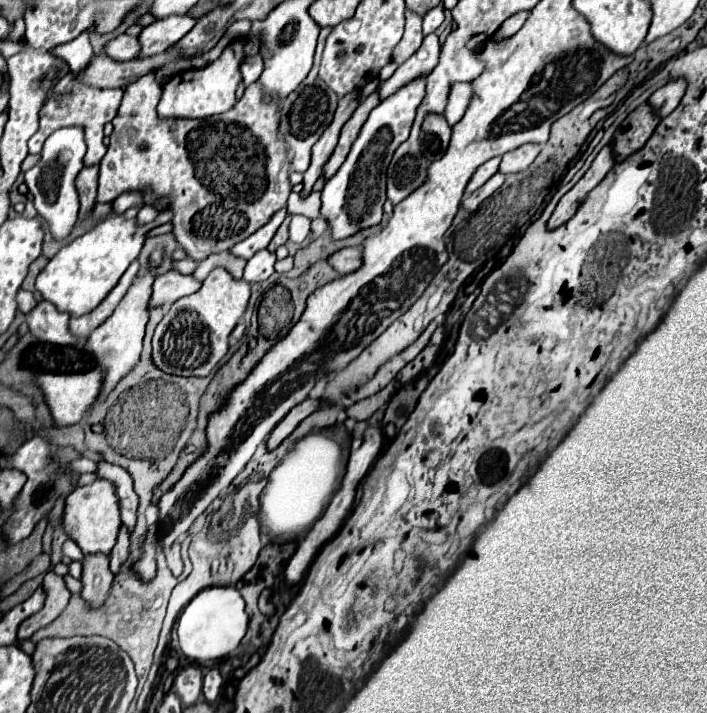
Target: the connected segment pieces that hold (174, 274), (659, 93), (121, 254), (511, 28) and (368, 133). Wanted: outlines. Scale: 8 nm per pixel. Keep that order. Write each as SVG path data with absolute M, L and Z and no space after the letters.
M167 271L163 275L157 275L153 281L153 295L149 299L149 307L159 307L165 303L175 303L177 299L195 293L201 287L199 281L195 281L189 275L181 275L179 271Z
M675 79L675 81L663 85L661 89L657 89L649 97L647 103L653 103L653 111L657 111L657 115L661 115L661 119L663 119L679 105L683 93L685 93L685 81L683 79Z
M164 210L159 213L155 223L151 225L135 225L135 221L127 221L121 215L109 215L103 221L99 221L89 233L77 237L69 245L65 245L39 273L37 277L37 291L43 295L43 299L51 301L57 311L69 313L69 317L81 317L93 311L105 295L117 285L119 277L125 273L129 263L137 259L145 235L162 224L169 223L173 217L171 211Z
M521 11L505 20L498 30L499 35L494 36L493 40L499 42L517 33L527 20L529 15L527 13L529 12Z
M413 79L393 93L389 99L383 99L371 113L365 125L359 131L345 163L337 169L337 175L329 179L321 191L321 215L329 221L333 239L345 239L357 233L363 227L377 225L383 217L385 203L385 171L395 153L395 149L409 137L415 111L425 97L425 79Z

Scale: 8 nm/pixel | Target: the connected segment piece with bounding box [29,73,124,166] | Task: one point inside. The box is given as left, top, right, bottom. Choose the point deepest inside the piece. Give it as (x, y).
(72, 104)

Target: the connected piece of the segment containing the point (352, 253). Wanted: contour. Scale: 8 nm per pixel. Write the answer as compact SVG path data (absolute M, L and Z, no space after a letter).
M357 247L339 249L339 251L335 251L333 255L329 255L327 261L329 261L329 265L331 265L339 275L351 273L351 271L355 271L355 269L361 265L361 249L357 249Z

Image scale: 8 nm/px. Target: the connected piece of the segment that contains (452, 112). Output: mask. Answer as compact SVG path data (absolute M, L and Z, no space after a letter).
M453 83L451 91L449 91L449 103L445 105L445 119L447 123L453 127L465 113L469 99L471 99L473 91L469 85L465 83Z

